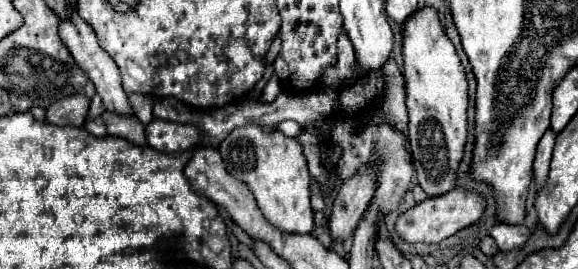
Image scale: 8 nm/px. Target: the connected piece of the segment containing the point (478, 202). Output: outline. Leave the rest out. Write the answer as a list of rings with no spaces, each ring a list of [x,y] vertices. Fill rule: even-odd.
[[[454,189],[440,197],[430,197],[422,201],[420,205],[408,209],[396,223],[396,233],[400,239],[406,239],[410,243],[430,243],[436,245],[444,241],[446,237],[452,237],[456,231],[462,231],[474,223],[480,221],[482,213],[486,209],[486,201],[478,191],[470,189]]]

